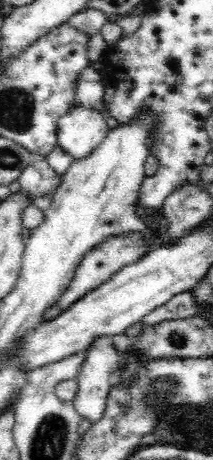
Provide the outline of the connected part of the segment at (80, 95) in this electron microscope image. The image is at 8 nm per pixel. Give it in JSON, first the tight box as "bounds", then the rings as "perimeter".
{"bounds":[74,66,105,114],"perimeter":[[[92,66],[82,69],[76,80],[76,91],[74,91],[74,100],[77,105],[97,109],[105,114],[102,95],[104,95],[104,88],[102,88],[101,75],[98,71]]]}

